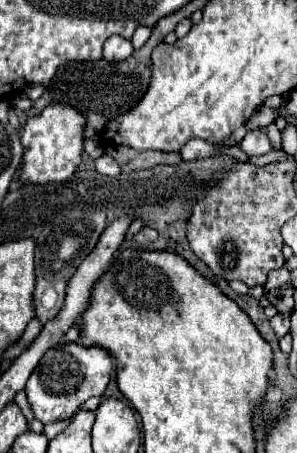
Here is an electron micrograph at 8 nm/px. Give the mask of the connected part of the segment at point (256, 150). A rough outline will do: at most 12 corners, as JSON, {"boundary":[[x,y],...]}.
{"boundary":[[263,129],[249,131],[239,145],[249,157],[273,149]]}

